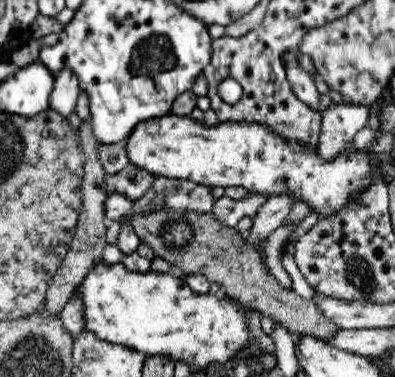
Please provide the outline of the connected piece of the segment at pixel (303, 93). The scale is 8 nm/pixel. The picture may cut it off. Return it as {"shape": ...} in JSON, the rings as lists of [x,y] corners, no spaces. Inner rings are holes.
{"shape":[[[283,52],[282,64],[284,65],[285,74],[287,74],[287,80],[289,80],[293,93],[303,103],[307,104],[309,109],[318,111],[320,93],[312,77],[299,66],[297,54],[295,52]]]}

